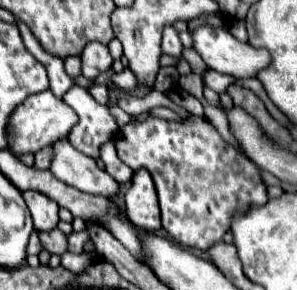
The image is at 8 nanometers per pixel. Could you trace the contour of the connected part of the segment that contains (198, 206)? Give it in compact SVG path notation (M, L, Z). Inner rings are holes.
M147 117L143 122L129 123L119 129L115 147L119 159L123 159L133 171L147 169L155 181L163 229L173 235L173 239L185 247L209 249L215 241L221 241L225 231L231 227L233 215L249 211L253 205L267 203L267 187L257 173L257 167L241 153L237 153L229 143L221 139L211 123L199 117L191 117L185 123L167 121L159 117Z

